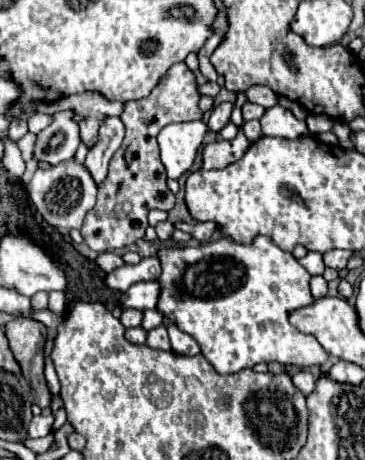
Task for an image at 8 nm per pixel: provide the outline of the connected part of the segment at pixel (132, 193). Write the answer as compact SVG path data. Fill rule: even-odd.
M176 63L168 69L166 77L152 89L148 97L126 103L126 109L120 115L126 125L126 137L120 149L112 155L108 177L98 189L98 201L82 225L82 237L90 249L106 253L132 245L144 237L150 209L170 211L174 207L174 193L166 185L166 173L164 165L160 163L156 135L168 123L200 119L202 111L198 109L198 99L200 95L194 73L184 63Z

